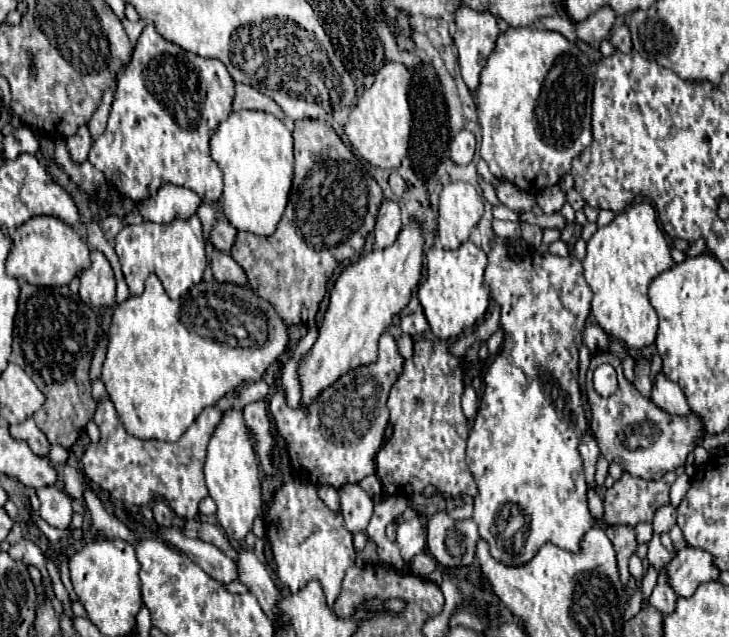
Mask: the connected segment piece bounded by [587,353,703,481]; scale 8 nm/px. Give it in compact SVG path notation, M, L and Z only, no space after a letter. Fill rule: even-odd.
M599 353L591 357L591 365L587 369L587 393L593 413L591 431L597 439L597 445L601 449L601 455L611 463L619 463L625 473L631 477L639 477L645 481L657 481L665 473L675 471L679 465L685 465L685 459L691 451L691 445L699 433L703 433L703 425L695 413L689 413L687 417L675 417L669 415L653 405L653 401L645 399L623 375L621 359L613 353ZM611 363L615 371L619 371L619 389L615 395L603 399L595 393L591 375L597 365Z

